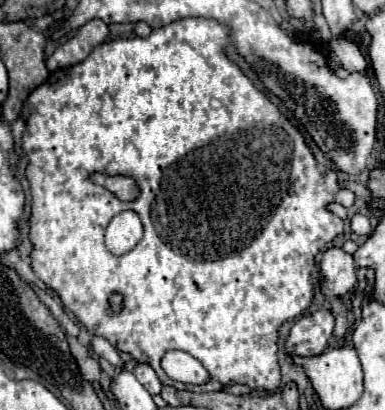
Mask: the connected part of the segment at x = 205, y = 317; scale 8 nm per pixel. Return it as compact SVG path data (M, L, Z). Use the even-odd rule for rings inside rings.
M197 17L197 19L173 21L167 27L155 29L149 37L105 41L97 49L93 49L83 63L51 73L49 79L29 95L27 105L31 107L31 115L27 119L27 127L23 133L23 151L27 153L29 159L25 175L31 183L31 197L33 197L31 227L29 227L29 237L33 241L31 265L37 277L43 279L47 287L59 293L63 305L71 313L75 313L75 317L87 327L87 331L105 337L115 349L131 353L137 361L151 365L163 385L173 385L175 389L187 389L197 393L219 391L227 383L245 383L251 389L269 389L269 391L279 387L281 375L277 365L277 343L275 343L277 327L301 315L309 307L313 297L313 285L309 281L309 275L315 265L315 255L323 247L327 247L337 235L343 233L343 221L327 209L327 205L333 203L335 195L343 189L337 171L317 163L315 155L307 147L305 137L299 133L299 129L225 55L223 49L225 45L229 45L229 33L231 29L227 25L221 25L215 19ZM93 173L135 177L141 195L133 203L123 203L117 197L113 197L113 193L109 193L107 189L95 185L91 181ZM125 209L131 209L139 215L145 233L143 239L135 245L135 249L131 249L125 255L113 255L109 249L105 249L103 235L109 221ZM113 293L123 295L121 311L111 309ZM171 349L181 349L193 355L209 371L209 381L203 385L187 385L169 379L165 371L161 371L159 363L161 357Z

